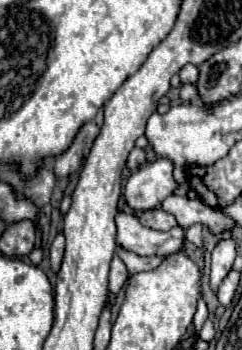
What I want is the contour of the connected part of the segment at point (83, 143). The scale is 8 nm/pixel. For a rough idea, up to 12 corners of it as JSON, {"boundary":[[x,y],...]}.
{"boundary":[[89,121],[71,147],[55,157],[55,175],[69,177],[83,161],[99,135]]}

